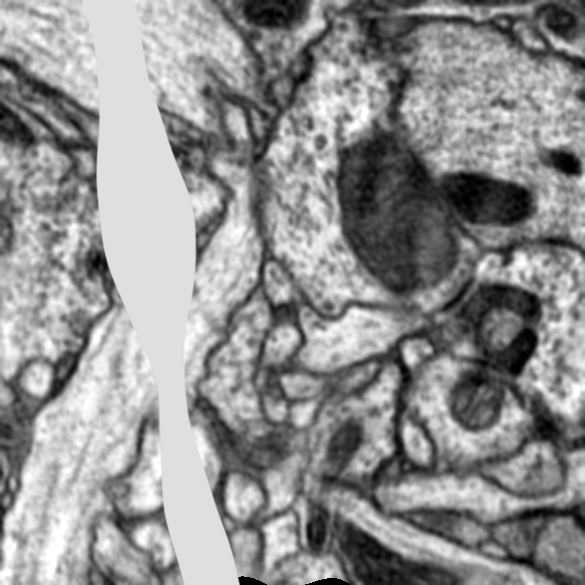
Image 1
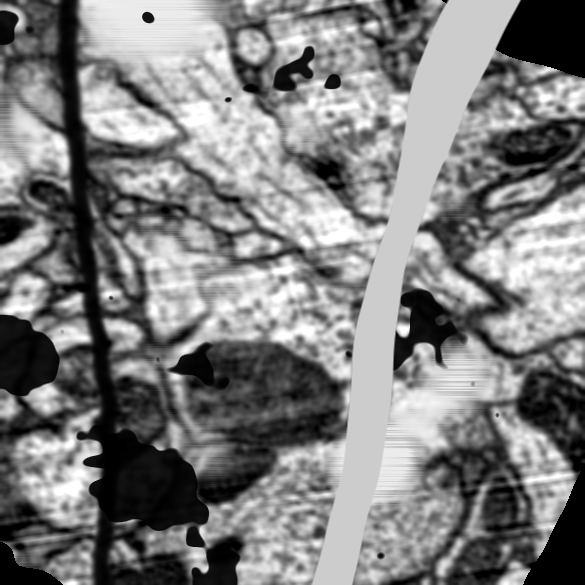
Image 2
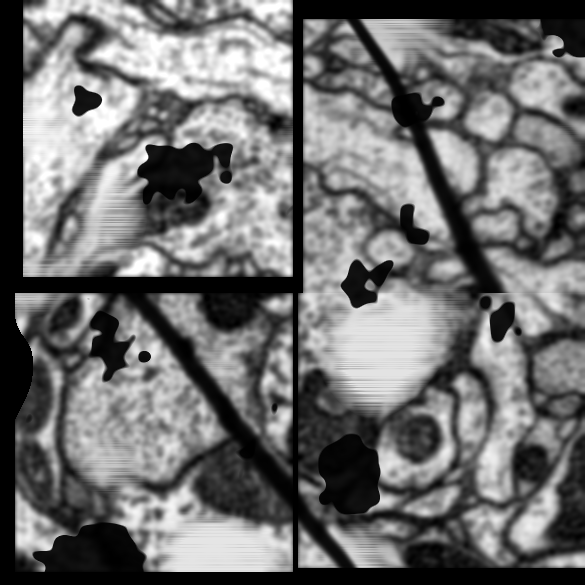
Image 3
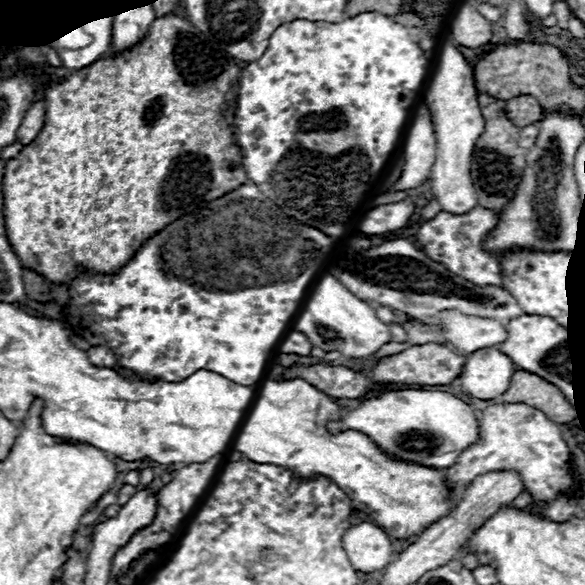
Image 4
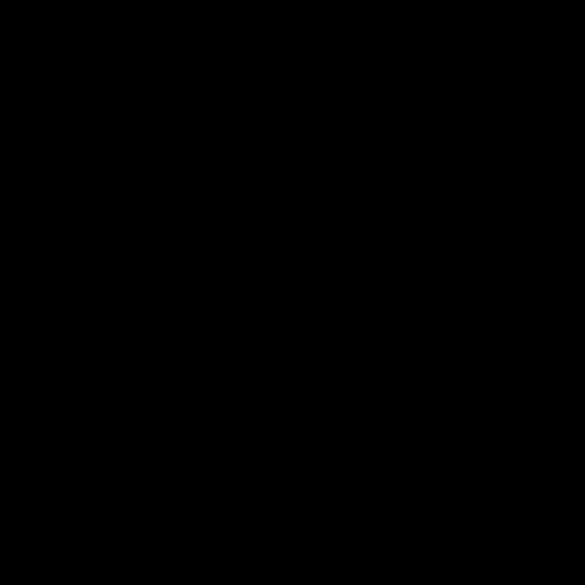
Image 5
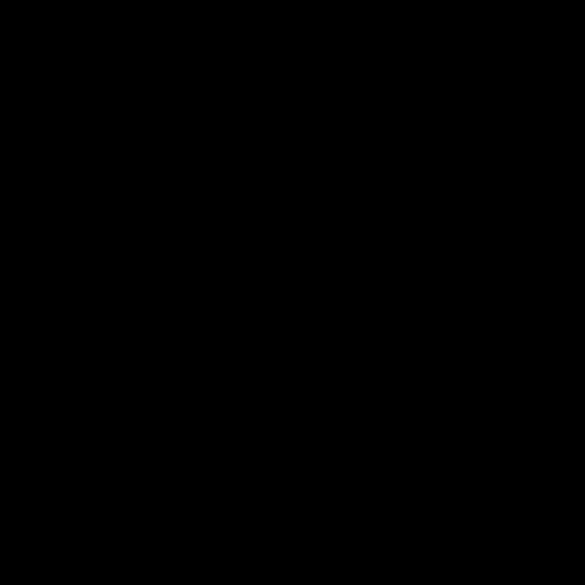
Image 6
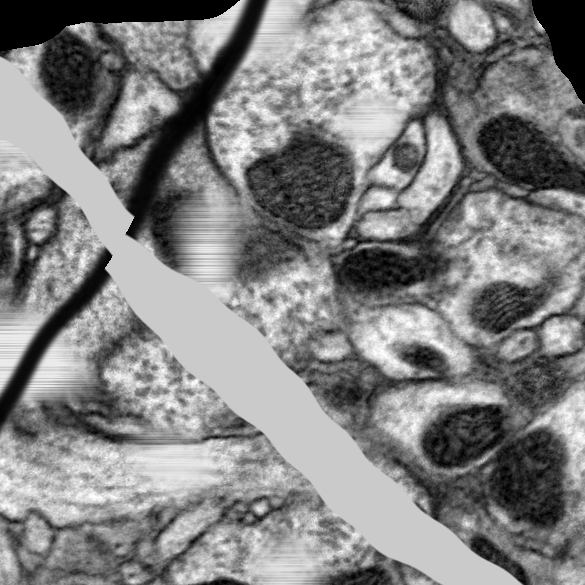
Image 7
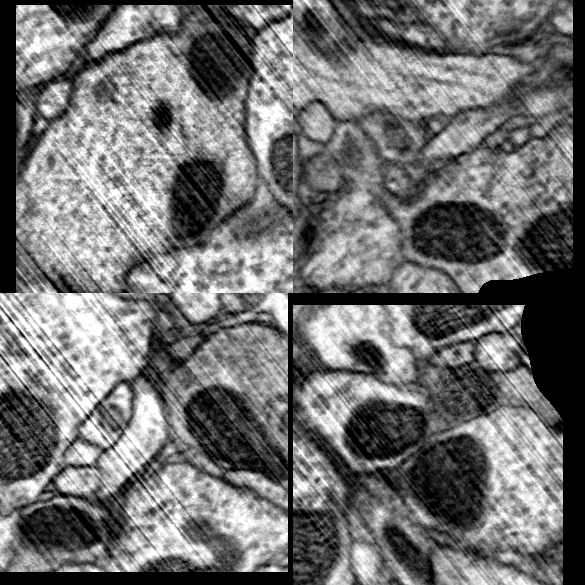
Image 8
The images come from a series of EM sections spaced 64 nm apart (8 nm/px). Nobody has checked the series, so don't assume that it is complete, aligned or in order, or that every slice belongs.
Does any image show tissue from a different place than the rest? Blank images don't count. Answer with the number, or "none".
none

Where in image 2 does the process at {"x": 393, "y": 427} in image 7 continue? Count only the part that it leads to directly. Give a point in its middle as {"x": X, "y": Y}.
{"x": 111, "y": 113}

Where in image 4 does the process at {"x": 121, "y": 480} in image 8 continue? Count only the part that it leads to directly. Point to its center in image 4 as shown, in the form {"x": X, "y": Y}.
{"x": 420, "y": 142}

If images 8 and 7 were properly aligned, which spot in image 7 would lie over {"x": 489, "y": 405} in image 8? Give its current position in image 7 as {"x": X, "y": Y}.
{"x": 565, "y": 390}

